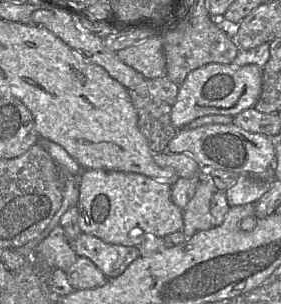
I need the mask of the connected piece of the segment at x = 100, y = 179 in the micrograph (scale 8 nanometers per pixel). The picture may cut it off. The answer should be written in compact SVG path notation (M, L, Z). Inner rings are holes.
M83 170L79 177L78 223L82 233L95 236L108 244L138 247L146 237L166 235L183 229L183 210L171 199L171 188L167 182L155 180L137 173Z

